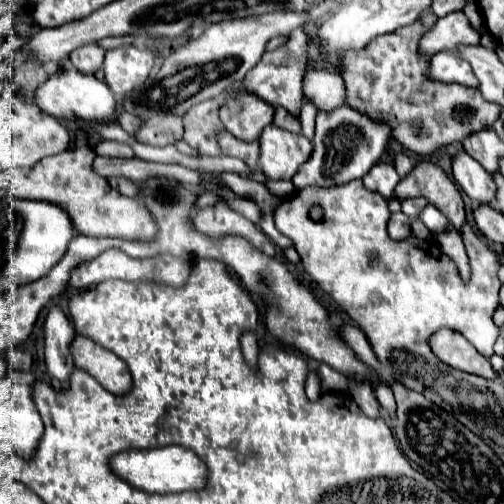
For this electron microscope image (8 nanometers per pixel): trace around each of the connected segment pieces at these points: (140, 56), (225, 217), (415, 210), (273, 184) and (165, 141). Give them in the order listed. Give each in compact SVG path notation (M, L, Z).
M132 44L114 48L106 52L102 70L108 88L114 94L126 94L138 88L150 74L154 66L154 52L140 50Z
M216 204L197 211L194 215L194 225L197 230L204 230L204 234L212 238L220 238L226 234L238 234L250 240L258 250L262 250L268 256L276 254L276 248L272 246L270 238L254 226L250 220L246 220L242 214L232 210L228 204Z
M408 198L408 200L402 200L402 212L410 218L416 218L426 204L428 204L426 198Z
M267 180L266 187L268 190L277 197L287 197L294 193L295 188L291 181L273 181Z
M158 114L134 134L134 140L150 146L168 146L182 140L182 118L174 114Z

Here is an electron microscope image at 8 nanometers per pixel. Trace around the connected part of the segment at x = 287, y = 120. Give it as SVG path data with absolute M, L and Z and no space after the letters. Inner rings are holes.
M280 106L276 108L276 114L274 114L274 124L278 128L284 128L284 130L290 130L290 132L300 132L300 120L294 118L288 110L282 110Z

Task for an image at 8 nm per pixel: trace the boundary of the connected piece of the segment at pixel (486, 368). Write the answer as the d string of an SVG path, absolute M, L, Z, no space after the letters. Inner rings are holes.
M448 328L438 330L430 338L430 346L432 346L432 352L438 354L438 358L444 364L456 370L476 374L482 378L490 378L490 380L496 378L496 372L492 370L488 358L484 358L462 334L454 330L448 330Z

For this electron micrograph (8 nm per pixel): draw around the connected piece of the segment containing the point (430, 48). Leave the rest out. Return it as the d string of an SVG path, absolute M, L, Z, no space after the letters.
M452 12L444 18L438 18L432 30L422 36L420 52L426 52L432 56L446 48L452 50L460 44L476 46L478 42L480 42L480 32L470 26L468 18L462 12Z

